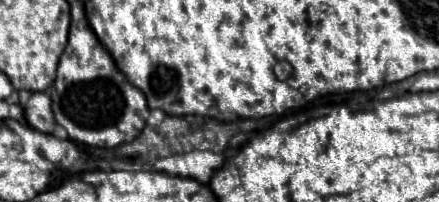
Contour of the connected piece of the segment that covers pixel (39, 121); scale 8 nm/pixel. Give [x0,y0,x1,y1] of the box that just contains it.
[24,92,56,134]

